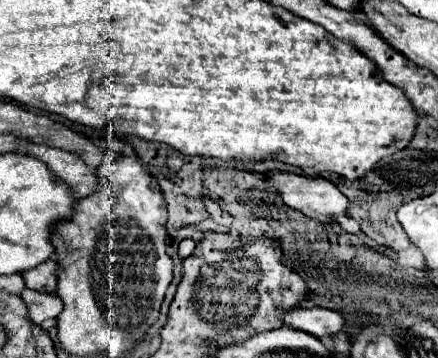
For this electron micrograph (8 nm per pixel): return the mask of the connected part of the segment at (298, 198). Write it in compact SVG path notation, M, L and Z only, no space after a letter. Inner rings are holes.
M273 171L269 183L281 193L285 205L299 209L321 223L335 223L335 215L349 213L349 199L337 189L337 185L323 177Z

